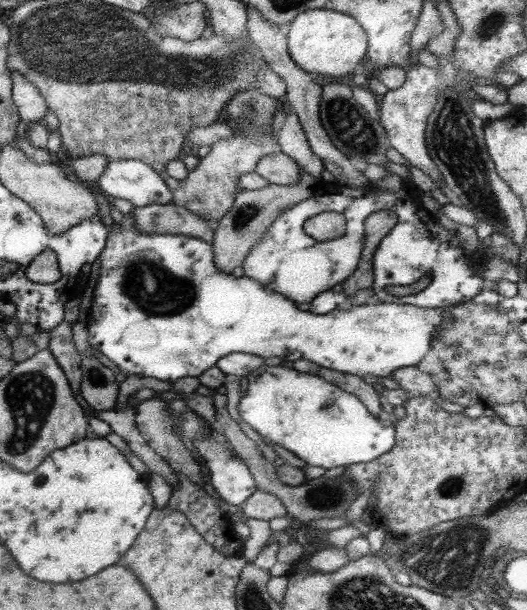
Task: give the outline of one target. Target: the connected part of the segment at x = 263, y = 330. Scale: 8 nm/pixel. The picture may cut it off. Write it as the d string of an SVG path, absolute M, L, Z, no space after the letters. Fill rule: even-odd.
M114 222L113 227L110 227L104 253L99 258L100 274L98 275L96 286L93 289L91 311L86 319L89 345L98 349L110 361L114 361L126 373L155 377L156 379L168 382L186 376L198 377L206 369L214 367L221 357L233 353L254 354L263 358L282 357L289 361L296 361L303 357L308 361L322 365L322 367L332 368L334 371L341 371L342 373L356 375L361 378L366 376L366 374L384 378L390 376L390 373L398 368L416 366L418 361L424 359L426 353L432 349L432 343L434 343L438 331L442 331L446 323L456 321L458 316L465 312L459 305L452 307L452 312L446 312L443 307L424 308L402 303L375 302L366 305L356 305L356 307L352 307L348 311L338 310L332 311L332 313L326 313L326 315L316 315L309 310L300 310L297 304L291 299L286 298L281 293L275 292L273 289L262 285L262 283L248 276L235 277L231 273L219 270L214 265L212 244L206 242L206 240L180 234L170 235L160 234L160 232L144 232L138 226L121 227L116 222Z

